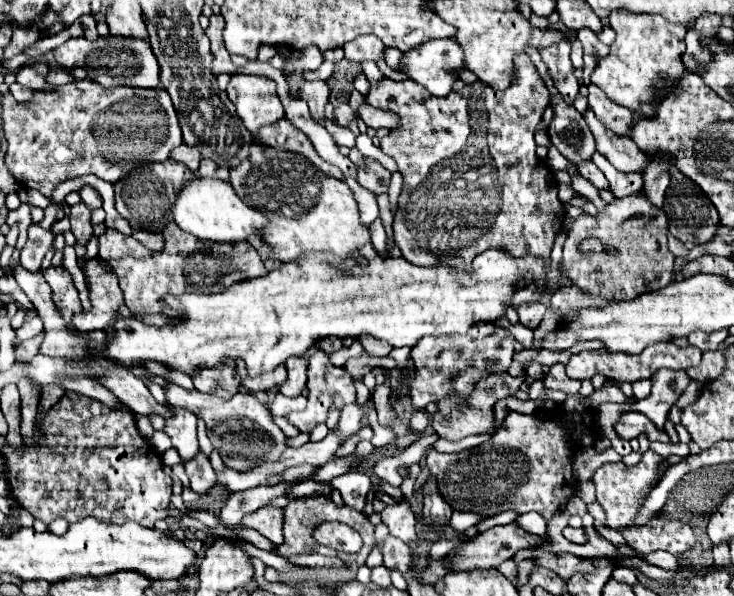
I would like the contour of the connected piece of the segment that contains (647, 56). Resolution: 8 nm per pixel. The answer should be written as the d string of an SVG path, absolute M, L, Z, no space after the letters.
M614 10L608 20L616 30L616 40L610 46L608 56L596 64L592 82L600 86L614 102L630 110L640 110L642 102L656 100L652 82L658 80L660 74L670 74L678 80L686 72L680 56L684 54L684 36L688 28L674 26L658 14L634 14L630 10Z

